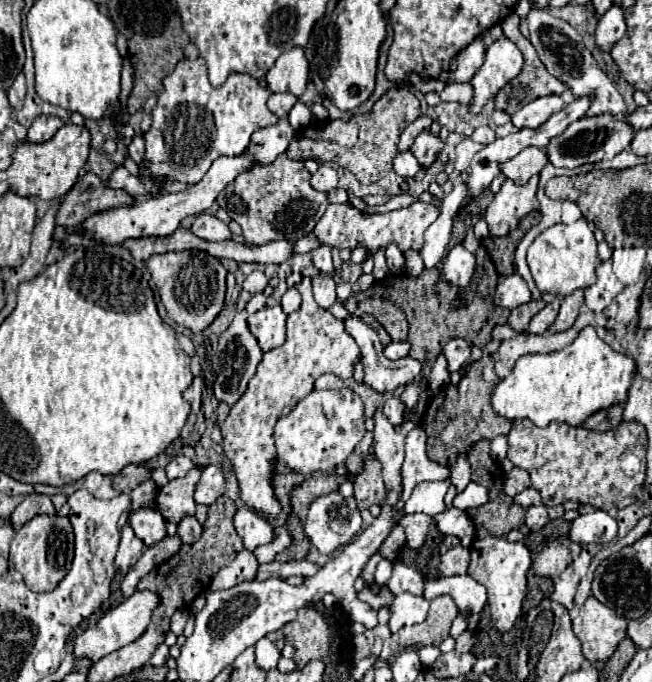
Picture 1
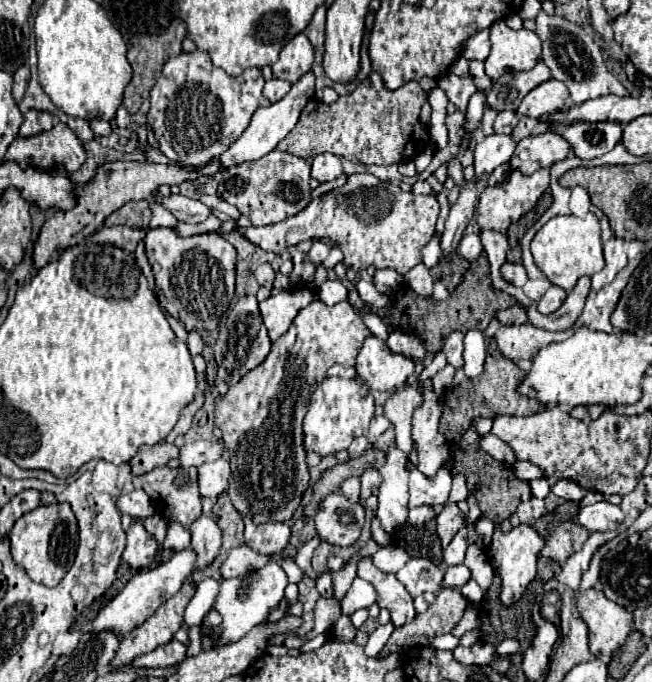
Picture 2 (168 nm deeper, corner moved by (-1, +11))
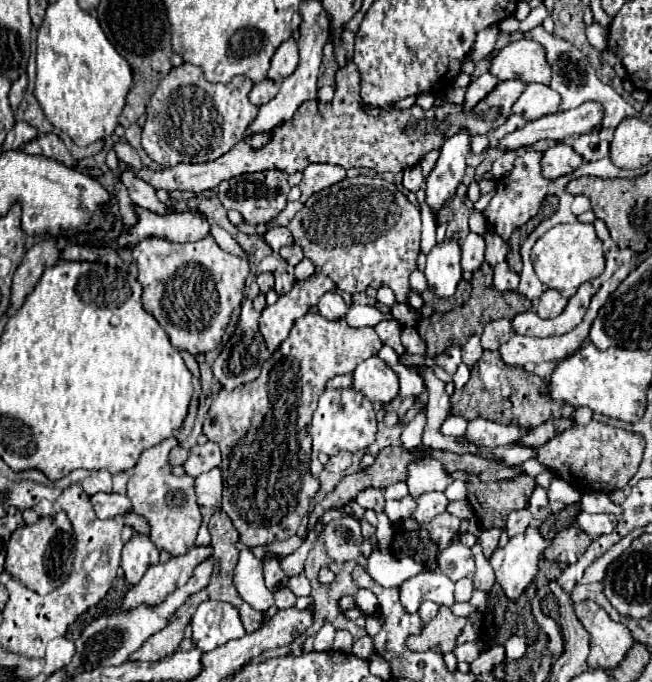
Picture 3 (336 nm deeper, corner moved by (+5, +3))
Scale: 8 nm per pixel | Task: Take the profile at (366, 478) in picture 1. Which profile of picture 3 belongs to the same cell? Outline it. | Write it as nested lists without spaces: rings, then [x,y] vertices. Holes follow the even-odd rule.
[[[367,488],[363,492],[359,492],[359,496],[355,498],[355,502],[361,508],[371,508],[375,512],[383,512],[385,508],[385,498],[383,498],[383,490],[379,488]]]

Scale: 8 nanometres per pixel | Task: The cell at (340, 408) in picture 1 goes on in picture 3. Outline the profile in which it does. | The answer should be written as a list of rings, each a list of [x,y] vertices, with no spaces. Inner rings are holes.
[[[353,388],[345,390],[325,390],[319,398],[319,406],[313,412],[311,422],[311,436],[313,436],[313,452],[325,452],[329,456],[339,452],[363,452],[369,448],[369,444],[375,442],[377,434],[377,420],[375,420],[375,408],[371,400],[367,400],[361,392]]]

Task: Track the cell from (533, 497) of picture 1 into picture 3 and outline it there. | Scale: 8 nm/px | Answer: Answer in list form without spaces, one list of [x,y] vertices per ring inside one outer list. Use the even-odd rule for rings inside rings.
[[[537,486],[537,488],[533,490],[533,494],[531,494],[529,506],[533,506],[533,508],[543,508],[543,506],[547,506],[547,504],[549,504],[549,500],[547,500],[547,492],[545,492],[545,488]]]

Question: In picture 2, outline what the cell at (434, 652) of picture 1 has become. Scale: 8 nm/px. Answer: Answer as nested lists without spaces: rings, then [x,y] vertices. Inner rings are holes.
[[[441,634],[429,640],[429,646],[441,646],[441,650],[453,650],[459,644],[459,638],[455,638],[453,634]]]

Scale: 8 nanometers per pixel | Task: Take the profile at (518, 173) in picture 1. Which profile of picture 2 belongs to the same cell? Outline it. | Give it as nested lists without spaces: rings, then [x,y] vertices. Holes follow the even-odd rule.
[[[545,132],[539,136],[527,136],[517,144],[511,158],[511,168],[521,174],[533,174],[537,168],[549,168],[551,164],[571,154],[569,144],[557,132]]]

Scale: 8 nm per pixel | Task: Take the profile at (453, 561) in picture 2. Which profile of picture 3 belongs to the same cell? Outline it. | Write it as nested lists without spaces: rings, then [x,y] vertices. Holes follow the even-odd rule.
[[[455,542],[451,546],[447,546],[439,558],[437,558],[439,570],[449,576],[451,580],[461,580],[467,578],[475,572],[475,562],[473,562],[473,554],[467,546],[463,546],[461,542]]]

